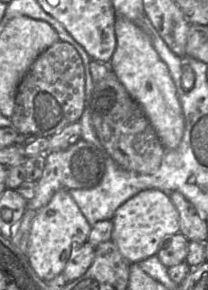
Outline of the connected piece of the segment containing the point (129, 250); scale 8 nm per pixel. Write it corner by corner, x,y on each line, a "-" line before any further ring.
146,189
120,205
113,218
111,240
121,254
131,263
138,263
157,252
162,242
180,232
179,212
170,199
169,193
159,189

